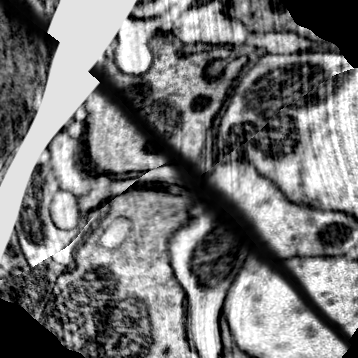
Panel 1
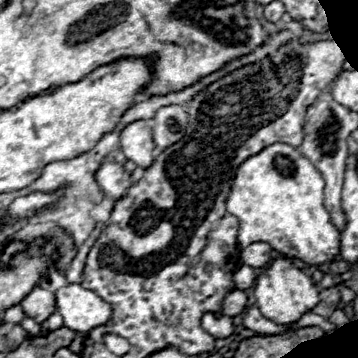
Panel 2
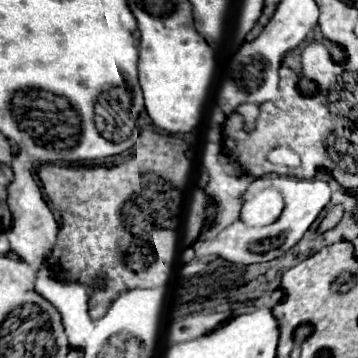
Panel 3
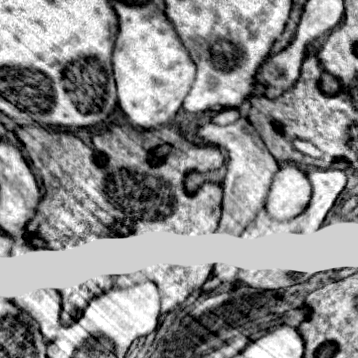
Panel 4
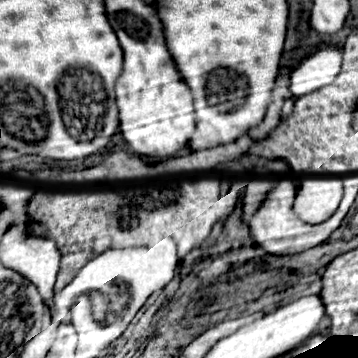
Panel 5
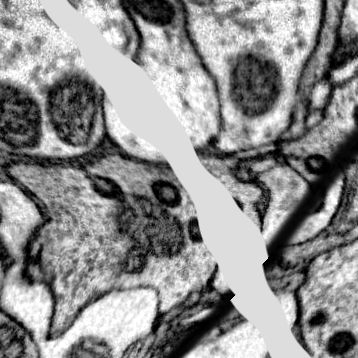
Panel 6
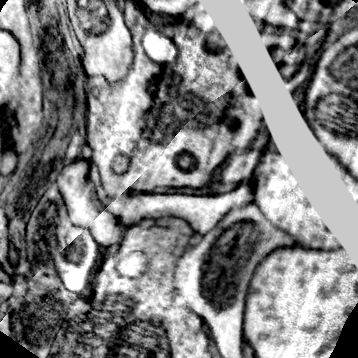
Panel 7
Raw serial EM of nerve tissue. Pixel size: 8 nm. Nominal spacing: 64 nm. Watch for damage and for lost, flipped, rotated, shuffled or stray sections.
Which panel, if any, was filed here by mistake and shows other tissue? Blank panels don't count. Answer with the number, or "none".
2

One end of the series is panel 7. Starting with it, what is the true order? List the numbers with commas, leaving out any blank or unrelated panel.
7, 1, 3, 4, 6, 5

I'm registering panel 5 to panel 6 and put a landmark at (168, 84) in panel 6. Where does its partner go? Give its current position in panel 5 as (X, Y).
(143, 100)

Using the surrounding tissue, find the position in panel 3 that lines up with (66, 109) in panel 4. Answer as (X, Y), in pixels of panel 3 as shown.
(93, 139)

